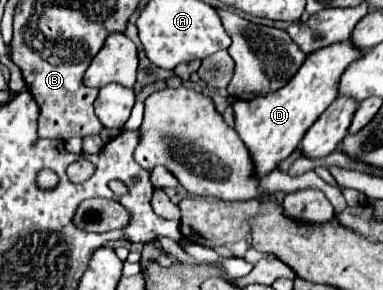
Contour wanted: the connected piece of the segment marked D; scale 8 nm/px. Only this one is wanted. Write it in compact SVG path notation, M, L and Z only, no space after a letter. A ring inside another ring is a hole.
M352 40L330 44L308 54L296 76L284 88L268 96L260 96L254 100L238 100L234 104L236 132L250 150L258 176L264 176L274 170L280 160L288 158L298 148L306 130L336 100L342 72L350 66L350 62L356 62L360 56L362 50L356 48Z

